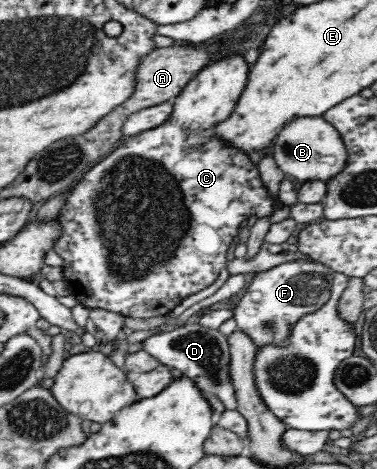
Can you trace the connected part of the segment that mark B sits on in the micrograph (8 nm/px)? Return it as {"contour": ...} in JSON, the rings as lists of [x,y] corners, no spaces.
{"contour":[[[298,117],[289,122],[273,140],[272,157],[288,175],[299,181],[327,180],[345,164],[346,149],[335,126],[322,117]]]}

